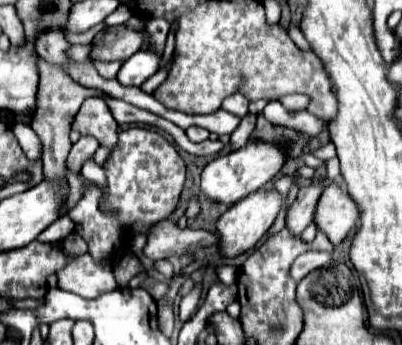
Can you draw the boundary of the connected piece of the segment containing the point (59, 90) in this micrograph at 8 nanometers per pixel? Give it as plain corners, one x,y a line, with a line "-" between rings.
42,58
38,62
38,68
40,68
38,104
36,104
36,112
34,112
34,120
30,122
30,128
38,134
38,138
42,142
42,148
44,148
44,154
42,154
44,174
46,174
46,180
50,180
50,178
66,176
66,158
68,158
68,152
72,148
72,142
70,142
68,134
70,134
70,122
74,120
74,114
78,112
78,108
82,106
82,102
88,96
102,96
102,92
76,84
60,68
50,66

